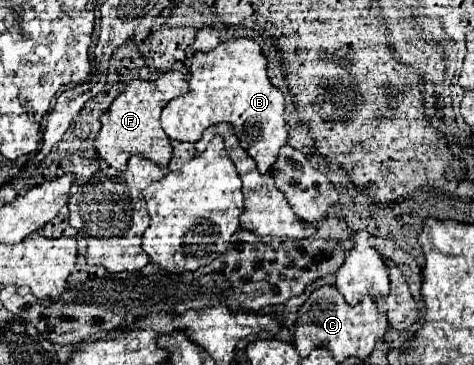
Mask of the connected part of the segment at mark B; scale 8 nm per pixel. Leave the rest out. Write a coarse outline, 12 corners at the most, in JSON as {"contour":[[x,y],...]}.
{"contour":[[251,38],[193,56],[171,140],[229,122],[259,172],[287,142],[283,92]]}

